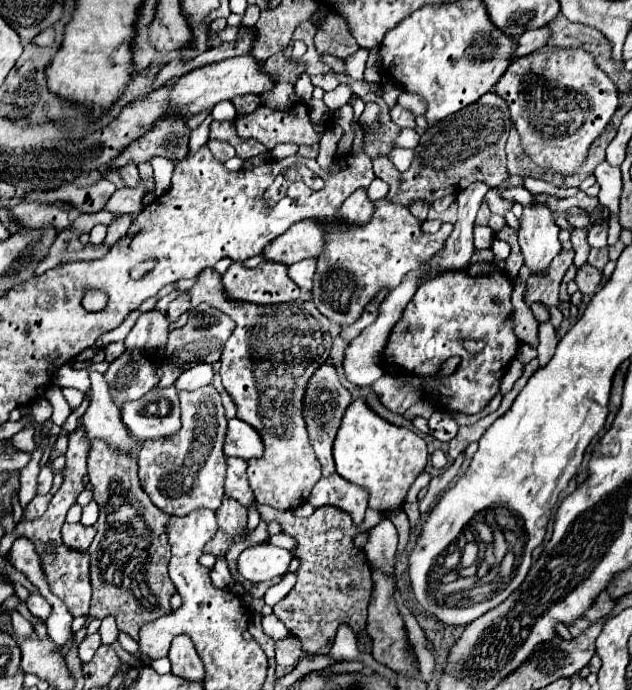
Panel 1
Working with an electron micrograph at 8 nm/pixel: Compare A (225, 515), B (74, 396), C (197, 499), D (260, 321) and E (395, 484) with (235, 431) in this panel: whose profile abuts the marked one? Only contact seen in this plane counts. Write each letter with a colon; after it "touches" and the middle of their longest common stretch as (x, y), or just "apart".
A: apart
B: apart
C: touches (224, 439)
D: touches (258, 434)
E: apart

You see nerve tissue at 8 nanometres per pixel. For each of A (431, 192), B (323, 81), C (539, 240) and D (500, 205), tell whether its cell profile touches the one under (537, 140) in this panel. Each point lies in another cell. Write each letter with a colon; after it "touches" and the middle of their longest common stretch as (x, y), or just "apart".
A: touches (506, 104)
B: apart
C: apart
D: apart

